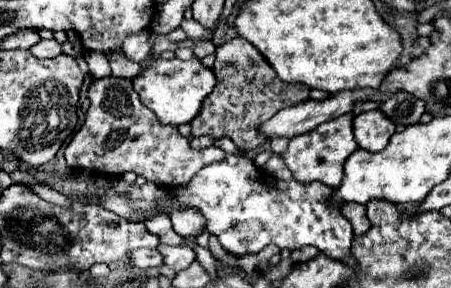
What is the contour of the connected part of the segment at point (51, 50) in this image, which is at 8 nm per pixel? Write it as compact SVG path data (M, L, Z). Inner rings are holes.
M52 38L52 40L40 40L36 46L30 48L30 52L36 56L36 58L54 58L58 54L64 54L62 46Z

